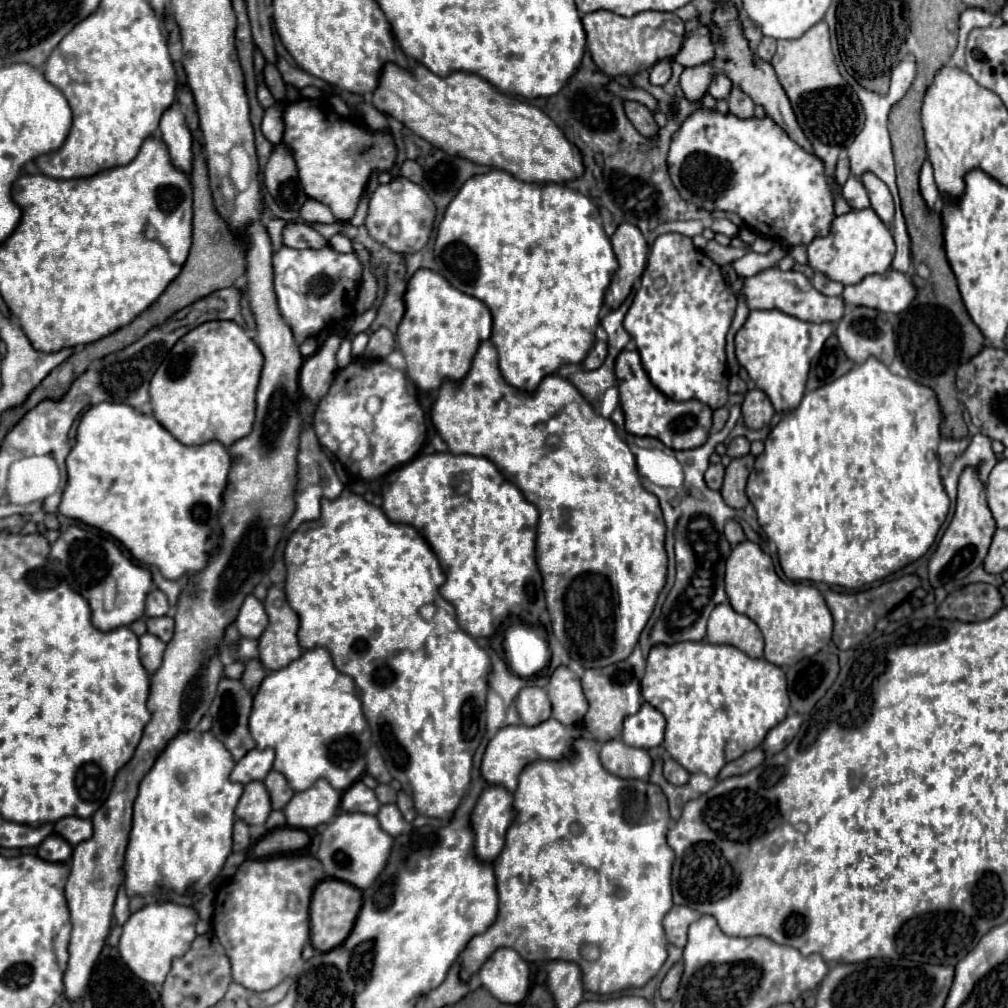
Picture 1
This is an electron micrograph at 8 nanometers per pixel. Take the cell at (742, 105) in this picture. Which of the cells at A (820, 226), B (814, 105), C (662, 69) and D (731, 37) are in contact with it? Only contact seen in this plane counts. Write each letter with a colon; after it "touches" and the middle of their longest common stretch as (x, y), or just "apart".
A: touches (740, 118)
B: apart
C: apart
D: touches (746, 93)

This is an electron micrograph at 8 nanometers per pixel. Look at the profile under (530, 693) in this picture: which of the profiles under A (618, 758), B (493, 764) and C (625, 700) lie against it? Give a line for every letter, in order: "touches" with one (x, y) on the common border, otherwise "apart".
A: apart
B: touches (535, 724)
C: apart

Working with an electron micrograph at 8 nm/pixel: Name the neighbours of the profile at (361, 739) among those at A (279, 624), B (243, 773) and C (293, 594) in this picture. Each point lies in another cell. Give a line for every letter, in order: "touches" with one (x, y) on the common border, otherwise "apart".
A: touches (286, 664)
B: touches (274, 753)
C: touches (353, 682)

